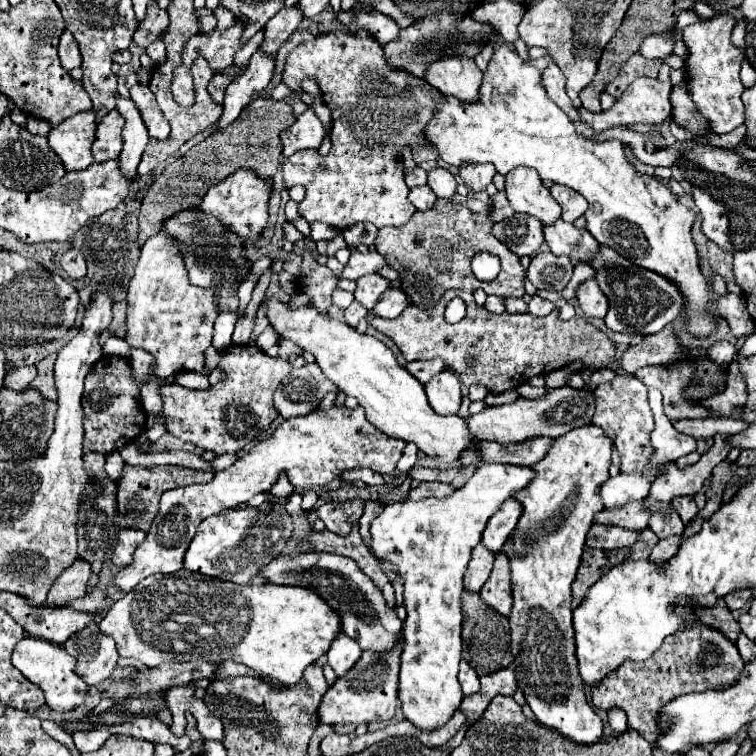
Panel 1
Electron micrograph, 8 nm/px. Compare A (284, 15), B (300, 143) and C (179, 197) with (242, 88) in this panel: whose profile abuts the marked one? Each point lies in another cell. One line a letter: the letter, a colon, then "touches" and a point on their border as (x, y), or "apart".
A: touches (265, 54)
B: apart
C: touches (235, 120)

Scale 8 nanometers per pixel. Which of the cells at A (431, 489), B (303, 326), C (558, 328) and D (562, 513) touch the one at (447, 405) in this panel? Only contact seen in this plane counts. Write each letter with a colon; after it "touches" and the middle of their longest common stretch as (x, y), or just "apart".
A: apart
B: touches (433, 409)
C: touches (456, 374)
D: apart

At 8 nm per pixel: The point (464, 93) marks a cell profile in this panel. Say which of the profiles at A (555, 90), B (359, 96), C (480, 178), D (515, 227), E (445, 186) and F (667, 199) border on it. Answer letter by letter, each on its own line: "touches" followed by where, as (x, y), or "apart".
A: apart
B: touches (431, 85)
C: apart
D: apart
E: apart
F: touches (463, 100)

